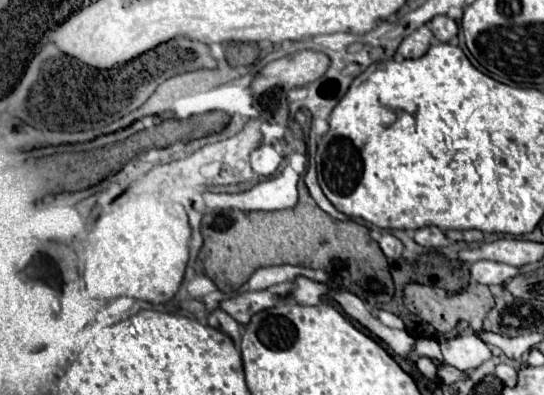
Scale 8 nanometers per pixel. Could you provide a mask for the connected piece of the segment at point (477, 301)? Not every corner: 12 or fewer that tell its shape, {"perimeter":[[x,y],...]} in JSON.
{"perimeter":[[408,283],[404,305],[440,333],[480,331],[494,307],[486,285],[458,293]]}

